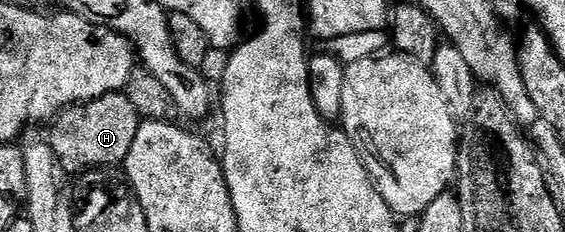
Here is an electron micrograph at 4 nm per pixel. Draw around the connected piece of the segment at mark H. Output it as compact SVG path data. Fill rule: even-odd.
M125 92L105 94L90 102L67 106L53 119L48 141L63 171L118 168L126 161L128 151L132 148L132 140L136 140L139 125L136 108Z

